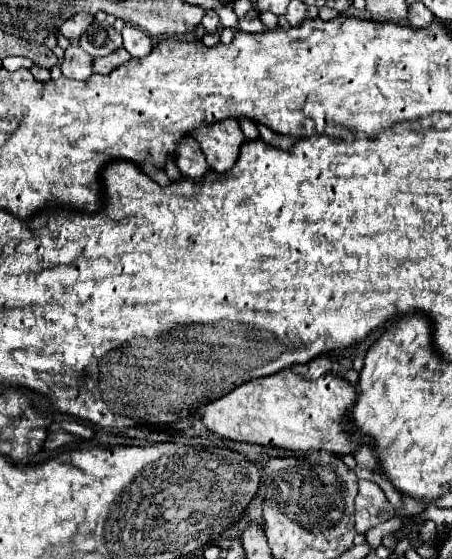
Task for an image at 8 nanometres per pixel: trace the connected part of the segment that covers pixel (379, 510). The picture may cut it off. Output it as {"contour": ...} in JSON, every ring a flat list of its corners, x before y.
{"contour":[[359,480,359,494,355,498,355,526,359,534,365,534,373,526,387,522,393,516,393,508,383,490,369,480]]}

